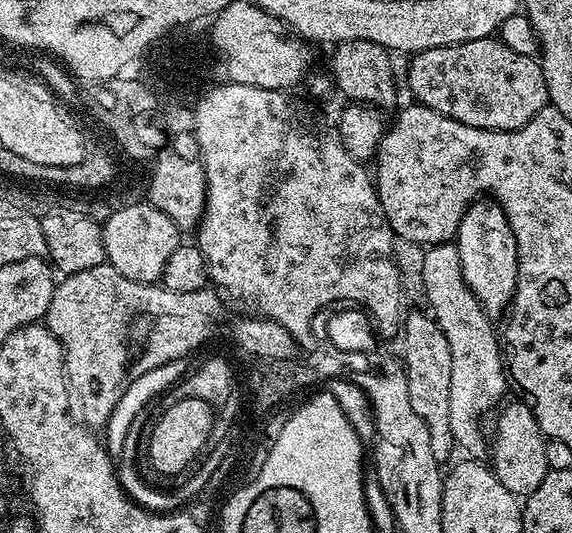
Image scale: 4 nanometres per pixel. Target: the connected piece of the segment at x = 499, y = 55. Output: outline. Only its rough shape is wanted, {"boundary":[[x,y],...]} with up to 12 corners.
{"boundary":[[500,38],[423,50],[414,101],[492,132],[549,104],[541,65]]}

